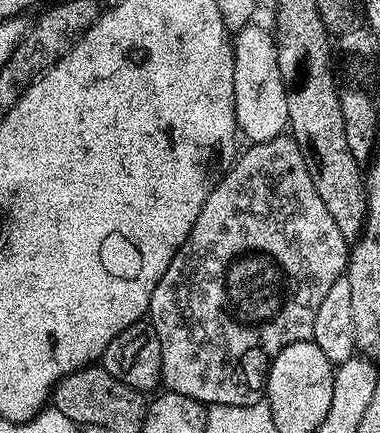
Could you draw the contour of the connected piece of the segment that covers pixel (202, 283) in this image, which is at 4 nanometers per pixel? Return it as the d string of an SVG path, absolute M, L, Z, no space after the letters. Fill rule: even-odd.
M284 135L268 141L252 144L236 156L232 166L212 185L205 203L201 207L201 215L197 215L197 223L189 231L185 243L173 255L165 275L157 283L151 296L149 320L157 331L157 339L161 339L161 371L162 384L170 392L185 395L194 401L202 401L204 406L213 405L252 405L264 400L267 387L267 373L271 369L271 361L285 347L298 341L312 340L313 325L318 308L324 302L329 287L347 272L349 242L341 235L337 223L333 223L333 215L329 215L325 203L321 203L321 195L317 195L317 187L313 187L313 179L307 170L303 152L295 142L294 136Z

